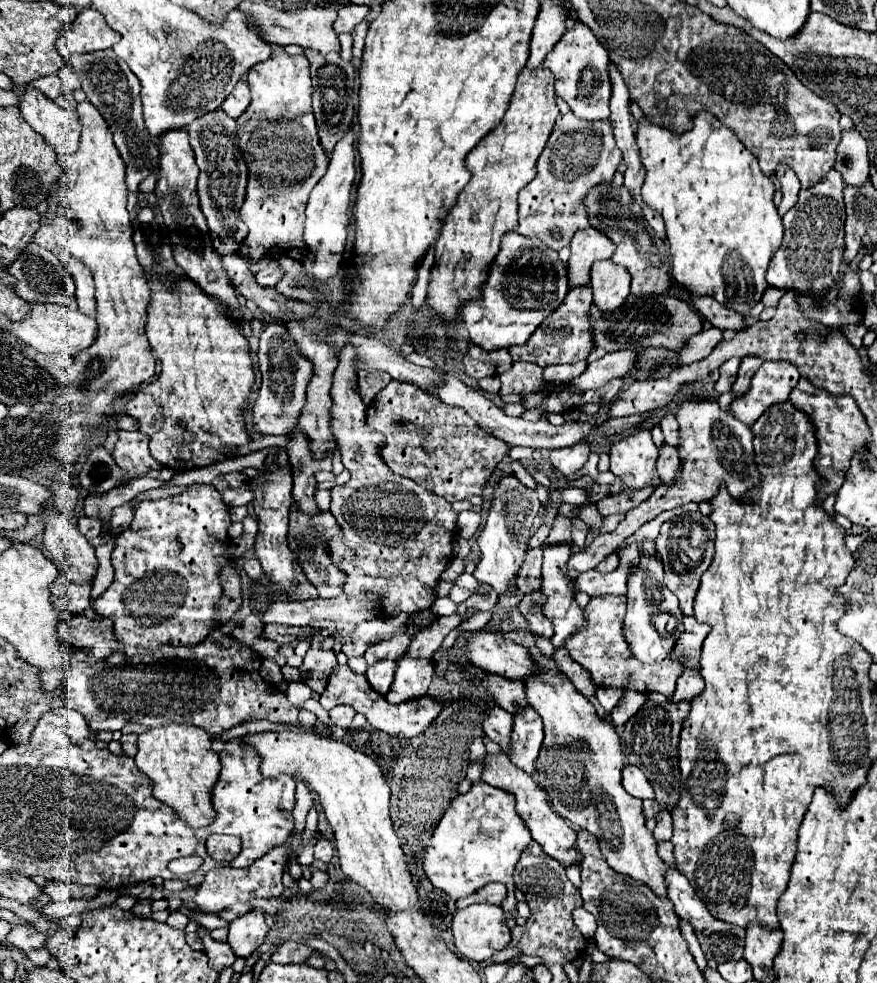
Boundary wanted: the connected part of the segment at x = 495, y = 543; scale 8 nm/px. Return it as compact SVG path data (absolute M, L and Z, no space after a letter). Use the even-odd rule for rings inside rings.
M507 476L495 486L495 500L487 524L477 538L481 548L481 562L477 564L473 576L479 584L489 584L497 594L503 594L507 592L507 588L515 586L515 578L525 560L525 552L531 538L531 526L539 508L541 502L537 498L537 492L525 488L515 476Z

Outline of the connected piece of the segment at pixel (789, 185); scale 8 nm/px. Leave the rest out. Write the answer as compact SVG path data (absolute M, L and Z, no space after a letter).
M779 166L775 176L777 176L777 180L781 184L781 192L783 192L783 200L777 206L777 212L783 216L791 206L795 206L801 188L799 188L799 180L797 180L795 172L791 172L787 166Z

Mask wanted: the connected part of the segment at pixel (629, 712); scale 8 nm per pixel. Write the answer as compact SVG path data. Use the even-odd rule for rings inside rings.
M625 690L623 692L623 698L619 700L619 704L613 708L611 712L611 720L615 726L623 726L643 704L645 704L647 696L645 694L639 694L639 692L631 692L631 690Z

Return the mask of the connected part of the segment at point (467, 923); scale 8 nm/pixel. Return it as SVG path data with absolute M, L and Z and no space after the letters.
M473 904L463 910L457 910L453 914L451 930L453 930L455 946L461 952L461 956L473 964L479 964L479 962L491 958L495 952L503 950L511 940L511 930L505 924L505 920L507 918L505 918L501 906L495 906L495 904Z

